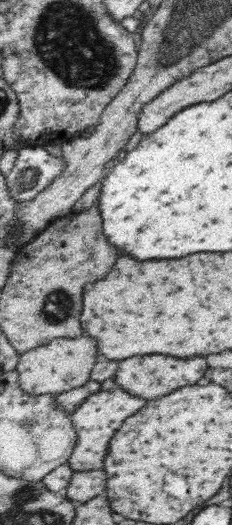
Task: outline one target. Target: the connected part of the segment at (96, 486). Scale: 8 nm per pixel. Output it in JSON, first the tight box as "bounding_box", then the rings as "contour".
{"bounding_box":[62,470,107,505],"contour":[[[105,470],[73,471],[69,484],[62,493],[77,505],[105,492],[107,474]]]}

